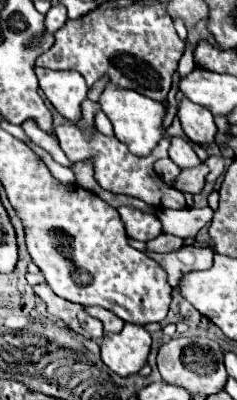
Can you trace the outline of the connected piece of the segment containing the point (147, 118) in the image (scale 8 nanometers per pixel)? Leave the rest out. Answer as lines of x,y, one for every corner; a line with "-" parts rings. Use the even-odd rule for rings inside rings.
108,83
98,99
100,103
100,109
108,115
112,127
114,127
114,135
118,141
126,143
128,149
134,153
134,155
148,155
156,145
158,141
164,137
164,131
162,131
162,121
166,117
166,109
164,105
160,105
158,101
152,101
136,91
128,91
128,89
120,89
118,85
112,85

